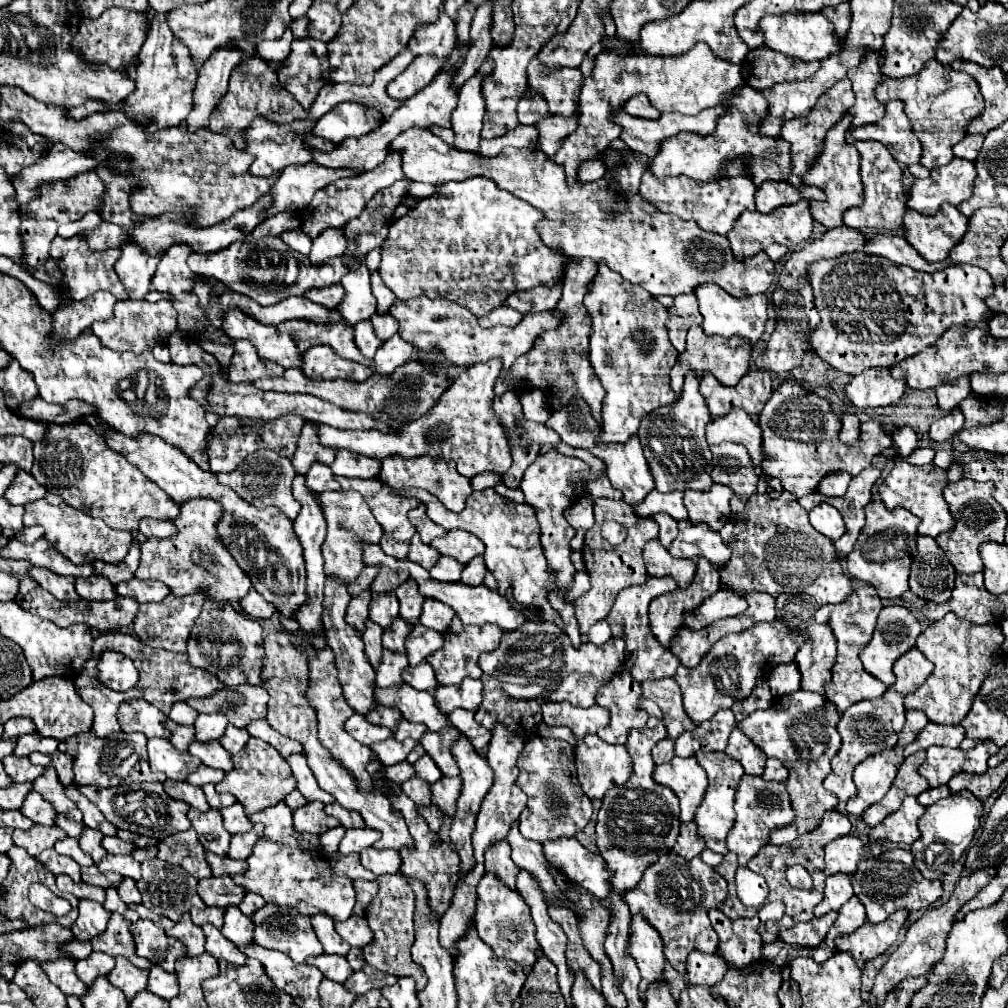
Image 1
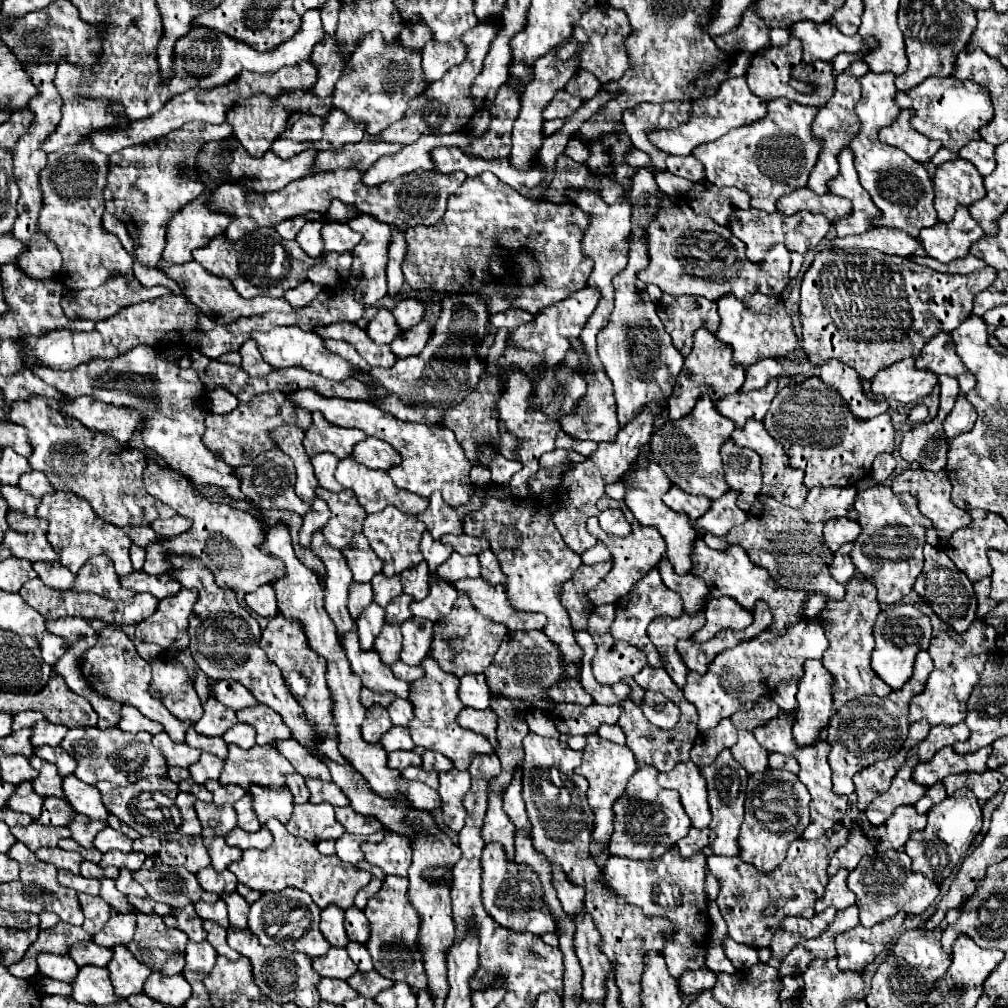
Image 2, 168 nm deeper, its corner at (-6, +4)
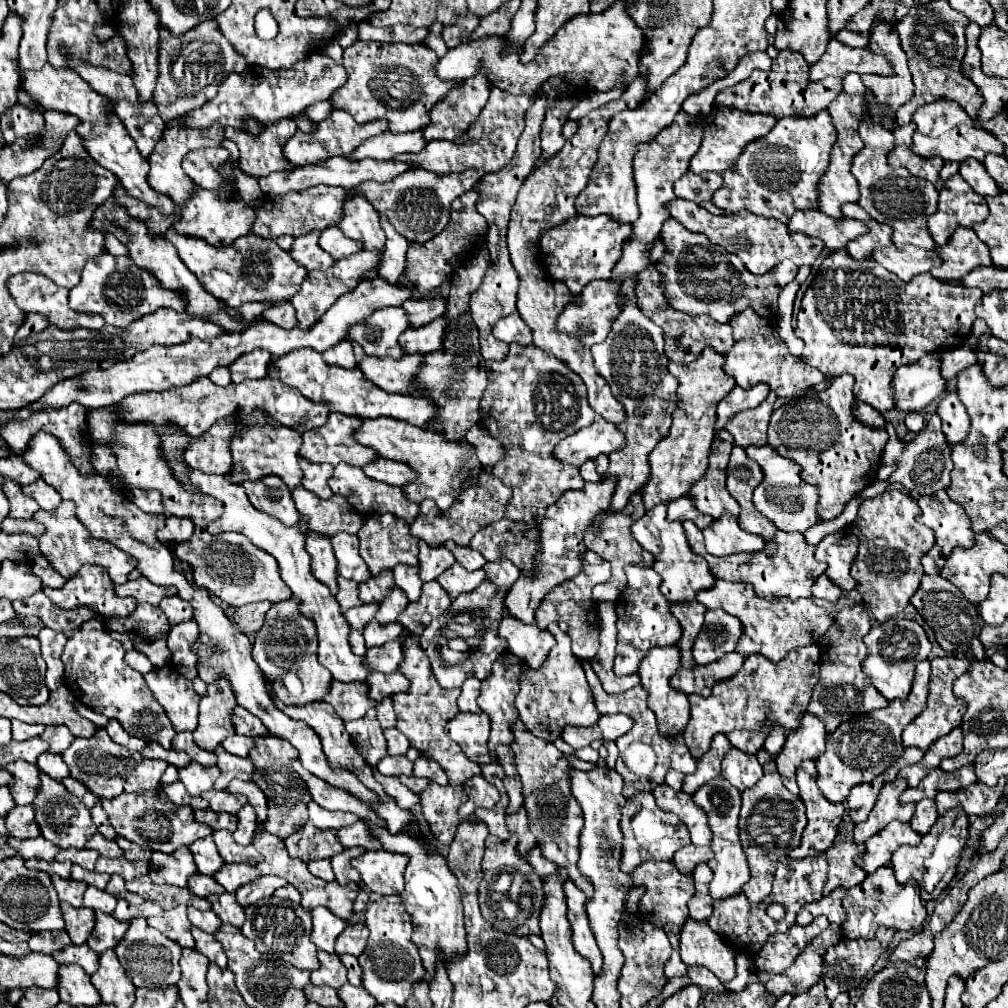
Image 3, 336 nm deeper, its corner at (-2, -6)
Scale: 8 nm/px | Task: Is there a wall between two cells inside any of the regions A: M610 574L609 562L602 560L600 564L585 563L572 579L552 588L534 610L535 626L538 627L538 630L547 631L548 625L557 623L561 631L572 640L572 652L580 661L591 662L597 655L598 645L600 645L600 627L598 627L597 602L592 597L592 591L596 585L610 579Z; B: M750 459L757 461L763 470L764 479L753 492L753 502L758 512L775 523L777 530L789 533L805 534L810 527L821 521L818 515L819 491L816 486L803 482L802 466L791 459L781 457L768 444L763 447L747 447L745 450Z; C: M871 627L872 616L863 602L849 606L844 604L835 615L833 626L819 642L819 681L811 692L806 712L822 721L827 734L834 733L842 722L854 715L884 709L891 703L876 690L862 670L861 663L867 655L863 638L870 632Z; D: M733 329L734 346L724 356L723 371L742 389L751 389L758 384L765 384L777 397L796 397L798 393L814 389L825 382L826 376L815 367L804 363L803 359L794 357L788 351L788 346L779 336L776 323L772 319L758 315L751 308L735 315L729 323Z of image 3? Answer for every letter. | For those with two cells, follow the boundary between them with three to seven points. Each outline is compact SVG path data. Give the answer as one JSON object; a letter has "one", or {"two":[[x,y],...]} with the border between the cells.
{"A":"one","B":"one","C":"one","D":"one"}

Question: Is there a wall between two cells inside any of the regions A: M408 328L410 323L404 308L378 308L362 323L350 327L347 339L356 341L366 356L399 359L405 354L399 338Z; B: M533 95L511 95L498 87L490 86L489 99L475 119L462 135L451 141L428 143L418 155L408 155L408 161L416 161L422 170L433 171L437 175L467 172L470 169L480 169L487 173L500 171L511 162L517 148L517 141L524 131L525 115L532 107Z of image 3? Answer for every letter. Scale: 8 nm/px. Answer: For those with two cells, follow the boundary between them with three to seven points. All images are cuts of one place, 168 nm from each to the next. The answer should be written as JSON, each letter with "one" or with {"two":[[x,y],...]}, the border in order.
{"A":"one","B":"one"}

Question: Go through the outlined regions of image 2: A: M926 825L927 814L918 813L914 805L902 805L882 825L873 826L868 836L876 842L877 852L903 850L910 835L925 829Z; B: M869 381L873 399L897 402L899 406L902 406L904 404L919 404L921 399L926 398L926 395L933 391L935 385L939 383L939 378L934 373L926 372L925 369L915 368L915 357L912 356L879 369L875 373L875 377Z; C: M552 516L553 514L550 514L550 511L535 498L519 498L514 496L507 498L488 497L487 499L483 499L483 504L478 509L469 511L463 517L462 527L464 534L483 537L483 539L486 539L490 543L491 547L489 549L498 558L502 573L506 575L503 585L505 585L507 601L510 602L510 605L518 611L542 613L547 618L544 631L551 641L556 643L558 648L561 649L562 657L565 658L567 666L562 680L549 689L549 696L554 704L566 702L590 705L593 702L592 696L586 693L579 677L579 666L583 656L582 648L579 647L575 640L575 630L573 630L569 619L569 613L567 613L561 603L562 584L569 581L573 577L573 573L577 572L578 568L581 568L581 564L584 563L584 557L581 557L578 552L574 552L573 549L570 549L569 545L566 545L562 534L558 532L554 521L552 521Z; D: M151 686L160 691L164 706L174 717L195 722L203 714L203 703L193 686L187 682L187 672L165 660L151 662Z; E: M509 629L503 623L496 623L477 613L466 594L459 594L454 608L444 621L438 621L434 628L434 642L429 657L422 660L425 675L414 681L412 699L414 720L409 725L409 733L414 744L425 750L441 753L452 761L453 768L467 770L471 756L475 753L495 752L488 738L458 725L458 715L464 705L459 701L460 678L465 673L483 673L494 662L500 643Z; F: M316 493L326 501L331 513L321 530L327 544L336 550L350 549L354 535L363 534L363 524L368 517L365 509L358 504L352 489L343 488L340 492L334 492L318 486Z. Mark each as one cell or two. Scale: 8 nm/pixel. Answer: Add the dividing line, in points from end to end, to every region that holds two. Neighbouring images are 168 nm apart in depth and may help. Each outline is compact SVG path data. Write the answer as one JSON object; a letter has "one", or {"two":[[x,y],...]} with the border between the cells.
{"A":"one","B":"one","C":"one","D":"one","E":{"two":[[429,656],[441,668],[452,672],[459,678]]},"F":"one"}

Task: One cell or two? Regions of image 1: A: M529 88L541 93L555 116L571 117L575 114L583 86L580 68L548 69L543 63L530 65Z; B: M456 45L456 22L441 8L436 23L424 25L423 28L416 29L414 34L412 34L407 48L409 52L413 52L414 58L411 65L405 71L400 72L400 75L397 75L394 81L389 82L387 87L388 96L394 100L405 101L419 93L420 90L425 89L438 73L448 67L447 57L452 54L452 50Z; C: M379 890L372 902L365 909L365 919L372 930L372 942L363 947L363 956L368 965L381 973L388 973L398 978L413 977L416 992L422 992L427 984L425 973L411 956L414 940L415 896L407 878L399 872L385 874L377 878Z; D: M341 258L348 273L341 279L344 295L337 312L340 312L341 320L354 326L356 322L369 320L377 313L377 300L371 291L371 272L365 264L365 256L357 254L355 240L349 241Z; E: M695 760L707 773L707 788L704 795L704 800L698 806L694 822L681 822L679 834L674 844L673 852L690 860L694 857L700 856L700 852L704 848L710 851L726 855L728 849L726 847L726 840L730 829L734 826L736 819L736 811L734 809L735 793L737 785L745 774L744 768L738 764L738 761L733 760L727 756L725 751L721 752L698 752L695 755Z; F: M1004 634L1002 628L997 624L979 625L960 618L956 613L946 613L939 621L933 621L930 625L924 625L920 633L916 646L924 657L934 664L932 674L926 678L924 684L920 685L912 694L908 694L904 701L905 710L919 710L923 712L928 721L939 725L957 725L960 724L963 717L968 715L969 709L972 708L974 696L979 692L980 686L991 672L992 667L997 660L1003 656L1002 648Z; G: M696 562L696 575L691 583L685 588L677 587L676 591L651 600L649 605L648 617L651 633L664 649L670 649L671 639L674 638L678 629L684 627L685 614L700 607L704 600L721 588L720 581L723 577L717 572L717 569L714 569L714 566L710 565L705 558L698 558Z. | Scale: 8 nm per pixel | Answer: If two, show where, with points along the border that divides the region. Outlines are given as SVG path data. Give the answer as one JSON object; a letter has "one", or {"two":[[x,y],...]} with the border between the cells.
{"A":"one","B":{"two":[[414,56],[428,53],[446,58]]},"C":"one","D":"one","E":{"two":[[694,821],[697,833],[703,839],[705,846]]},"F":"one","G":"one"}

